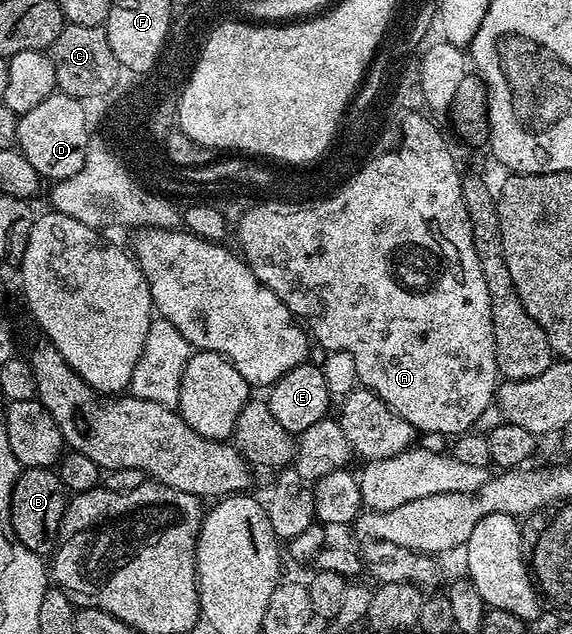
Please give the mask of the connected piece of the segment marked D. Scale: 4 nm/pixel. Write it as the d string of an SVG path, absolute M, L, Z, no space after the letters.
M56 94L45 98L33 110L22 113L17 126L17 148L23 157L37 170L44 181L56 182L72 178L86 161L88 135L83 123L83 113L70 96Z

